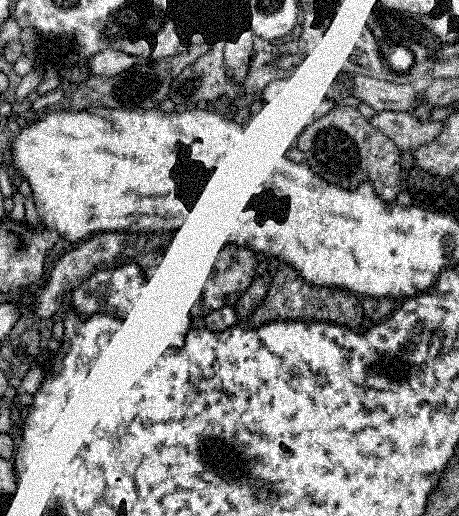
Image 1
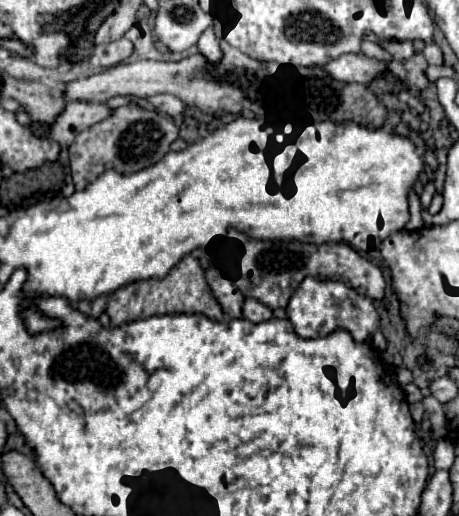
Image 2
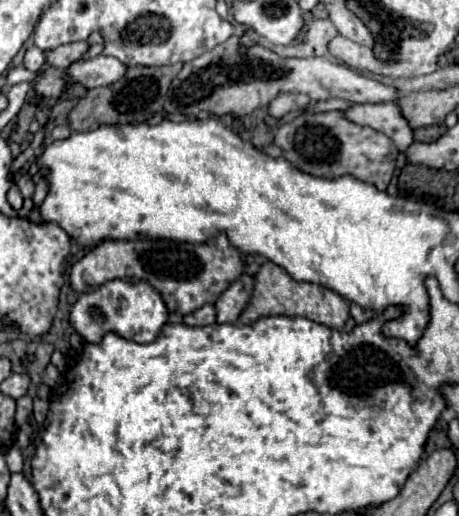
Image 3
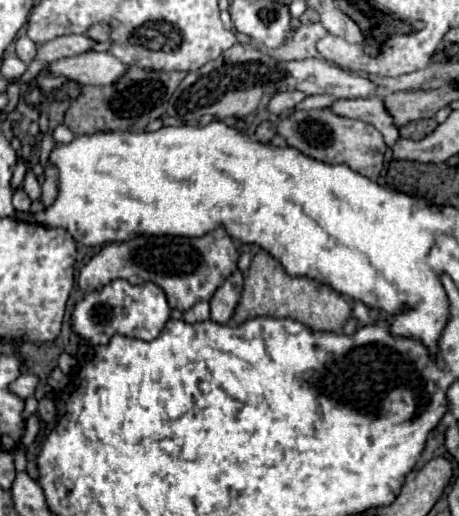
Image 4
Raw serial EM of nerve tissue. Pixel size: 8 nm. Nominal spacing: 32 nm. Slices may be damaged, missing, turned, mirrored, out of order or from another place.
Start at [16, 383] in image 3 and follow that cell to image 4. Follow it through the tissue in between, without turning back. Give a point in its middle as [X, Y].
[26, 386]

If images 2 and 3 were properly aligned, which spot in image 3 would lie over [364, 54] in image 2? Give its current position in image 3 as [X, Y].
[97, 58]

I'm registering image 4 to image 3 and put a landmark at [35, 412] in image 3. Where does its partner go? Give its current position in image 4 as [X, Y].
[39, 410]

